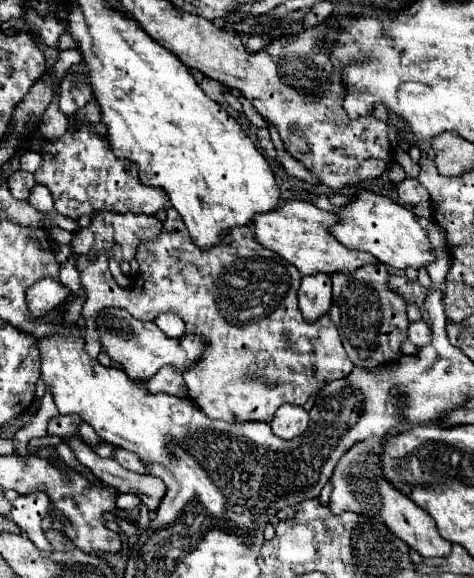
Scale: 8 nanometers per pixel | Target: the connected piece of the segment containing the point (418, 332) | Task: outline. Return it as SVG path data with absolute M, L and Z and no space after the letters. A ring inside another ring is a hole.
M423 320L411 322L411 324L409 324L409 340L411 340L415 346L423 346L423 344L431 342L431 330L429 330L427 322L423 322Z

